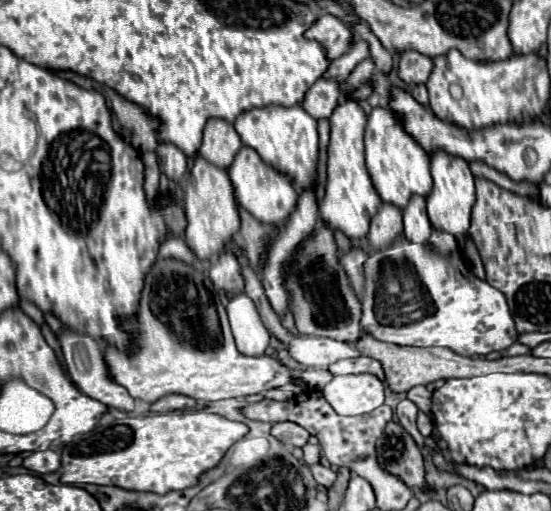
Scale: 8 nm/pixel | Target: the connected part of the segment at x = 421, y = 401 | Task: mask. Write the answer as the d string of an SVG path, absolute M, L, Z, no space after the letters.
M414 386L412 390L408 390L408 392L406 392L406 396L408 396L408 400L416 402L416 406L418 406L419 410L424 410L424 412L428 414L433 427L430 437L434 440L437 448L444 450L444 444L442 444L442 440L436 440L436 432L434 432L436 421L434 420L433 415L430 414L430 396L432 396L432 392L428 392L424 386Z

